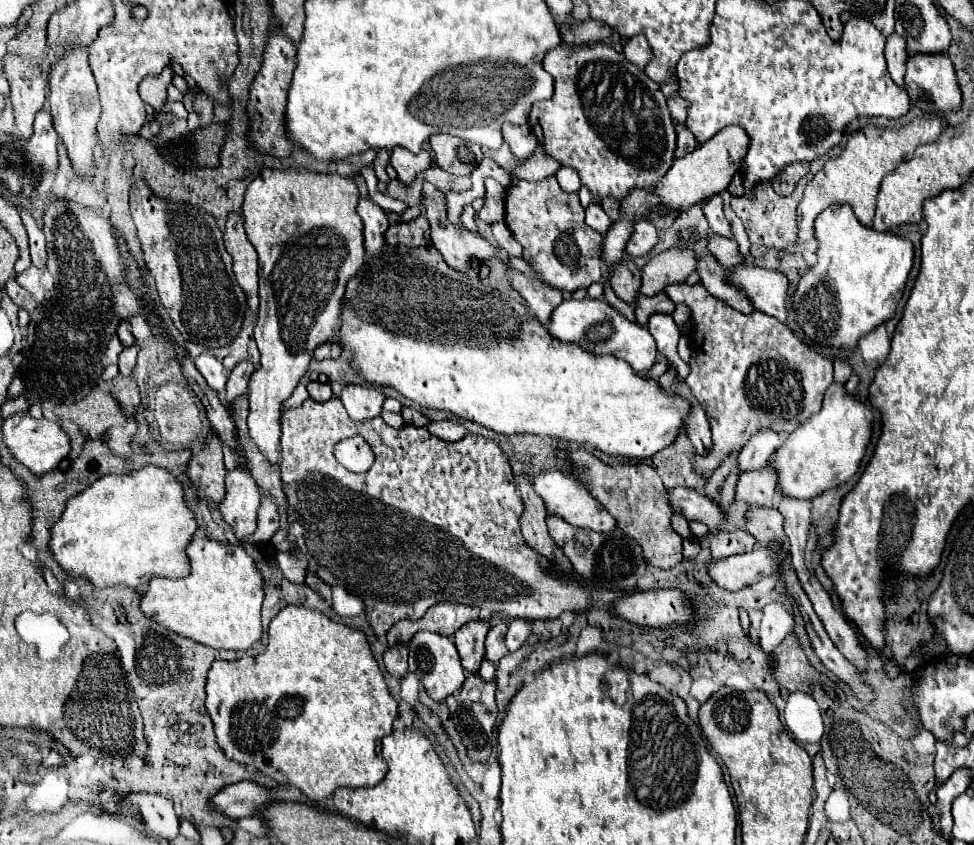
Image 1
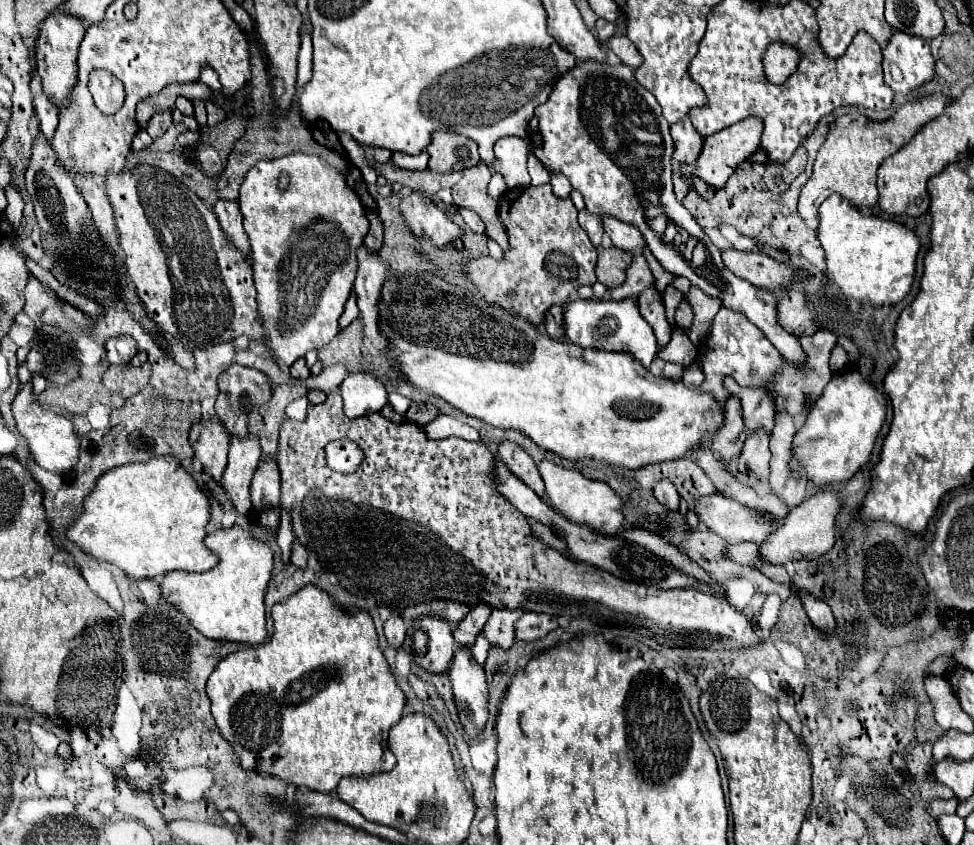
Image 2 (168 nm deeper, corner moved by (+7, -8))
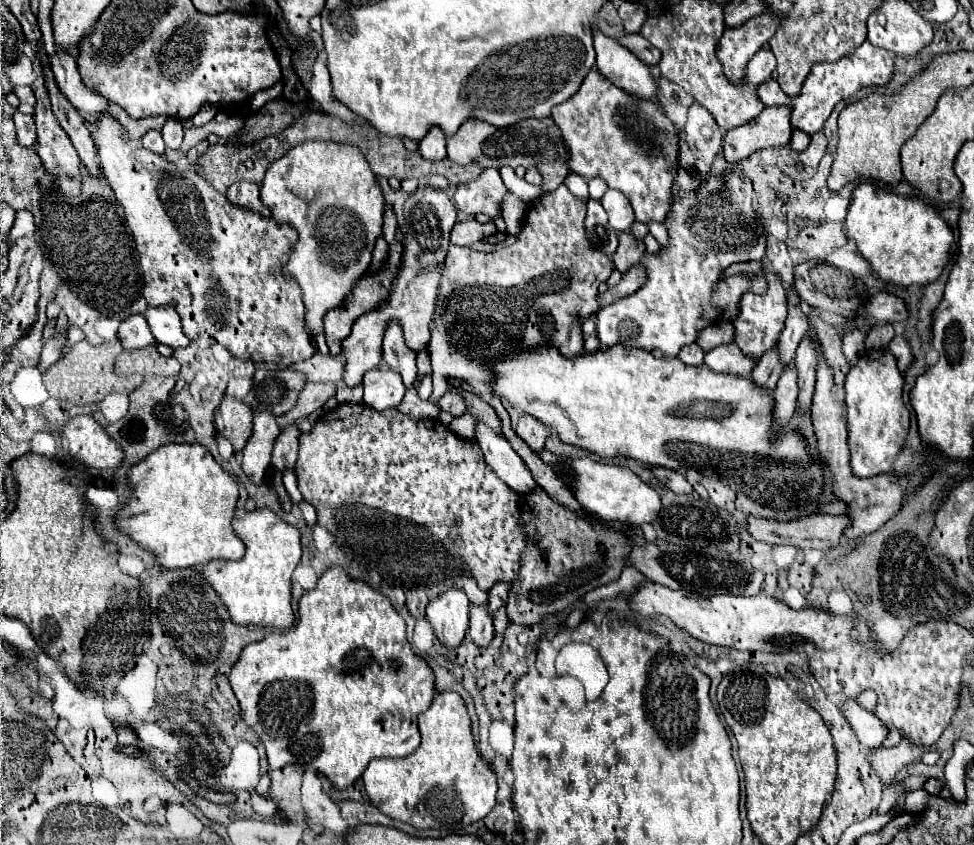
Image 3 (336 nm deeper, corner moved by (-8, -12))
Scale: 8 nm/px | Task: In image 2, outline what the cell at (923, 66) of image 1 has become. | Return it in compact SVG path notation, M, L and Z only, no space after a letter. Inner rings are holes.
M894 31L882 55L884 83L888 83L894 93L910 97L934 79L934 57L930 45L920 37Z

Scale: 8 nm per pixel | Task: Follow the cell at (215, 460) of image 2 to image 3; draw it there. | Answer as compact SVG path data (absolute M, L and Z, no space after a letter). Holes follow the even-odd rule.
M223 397L221 407L215 413L215 427L219 435L231 441L235 453L241 451L251 437L251 419L253 411L247 407L247 403L235 397Z

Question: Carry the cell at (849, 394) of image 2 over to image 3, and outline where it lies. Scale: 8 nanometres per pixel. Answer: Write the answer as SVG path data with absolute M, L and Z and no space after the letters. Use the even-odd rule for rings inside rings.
M889 349L865 351L847 373L845 403L849 419L849 449L851 467L857 477L889 473L905 445L911 415L903 401L903 383L903 373L897 369L897 359Z

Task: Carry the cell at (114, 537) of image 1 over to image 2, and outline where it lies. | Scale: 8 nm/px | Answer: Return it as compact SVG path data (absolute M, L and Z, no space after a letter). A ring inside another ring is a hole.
M158 457L148 463L128 463L98 477L94 489L84 499L82 513L66 527L66 537L86 555L116 565L130 579L154 579L168 571L202 573L216 565L216 557L204 547L206 523L210 519L208 507L206 495L198 489L192 475L180 467L178 459Z

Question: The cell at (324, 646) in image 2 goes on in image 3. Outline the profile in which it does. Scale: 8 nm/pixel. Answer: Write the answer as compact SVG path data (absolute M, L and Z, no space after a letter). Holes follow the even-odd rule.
M333 565L329 567L317 581L315 589L307 591L301 599L299 599L299 621L293 629L289 631L279 631L279 633L269 633L265 639L257 641L257 643L249 643L243 651L241 657L235 663L235 677L229 679L233 693L239 699L241 705L241 717L243 721L255 729L267 749L267 757L269 757L269 765L273 769L281 769L285 765L291 763L301 763L319 773L323 773L335 787L343 789L347 785L353 785L355 779L359 779L363 775L363 771L367 769L371 759L377 757L407 757L409 753L413 753L419 747L421 735L419 735L419 727L417 727L417 715L421 711L425 711L435 697L435 675L433 669L429 667L429 663L415 655L407 637L405 637L405 621L401 617L401 613L393 607L393 603L389 601L389 597L385 597L383 593L375 591L371 585L367 585L365 581L359 579L351 579L345 567Z

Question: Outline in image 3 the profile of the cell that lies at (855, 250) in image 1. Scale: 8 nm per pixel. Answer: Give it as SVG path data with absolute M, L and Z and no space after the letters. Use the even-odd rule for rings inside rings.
M859 183L855 187L851 195L851 207L845 219L845 229L847 229L847 237L857 243L857 251L871 263L873 273L877 277L895 285L905 285L905 287L913 283L921 283L921 285L933 283L941 275L943 267L949 263L951 247L955 243L951 225L941 217L935 205L931 205L929 201L921 197L897 195L875 183Z

